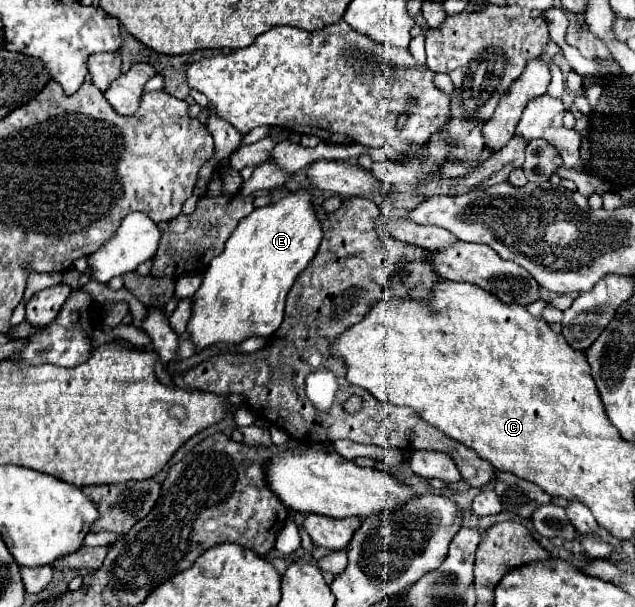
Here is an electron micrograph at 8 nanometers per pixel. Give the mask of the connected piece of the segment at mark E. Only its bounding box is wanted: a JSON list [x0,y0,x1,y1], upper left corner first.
[186,189,322,349]

